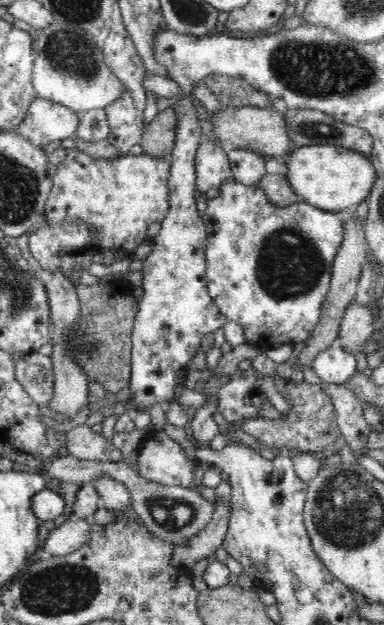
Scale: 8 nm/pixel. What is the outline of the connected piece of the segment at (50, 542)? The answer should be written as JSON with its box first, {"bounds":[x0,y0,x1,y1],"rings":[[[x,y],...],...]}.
{"bounds":[41,518,91,557],"rings":[[[83,518],[75,523],[65,521],[49,532],[47,538],[42,541],[41,548],[51,557],[73,553],[83,545],[83,541],[90,539],[91,533],[91,525]]]}

